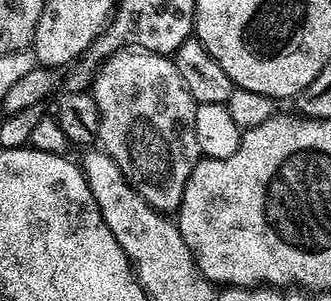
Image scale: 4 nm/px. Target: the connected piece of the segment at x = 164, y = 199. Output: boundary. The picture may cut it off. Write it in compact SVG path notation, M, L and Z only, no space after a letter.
M124 49L98 64L93 94L101 113L99 143L125 173L125 177L149 201L153 209L178 212L189 173L201 158L193 129L196 101L185 89L174 62L166 55Z

